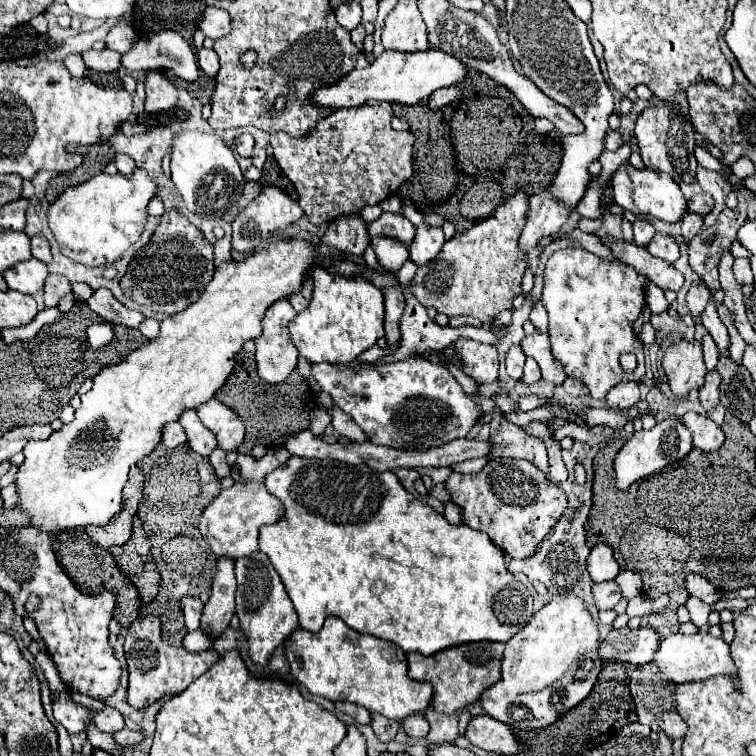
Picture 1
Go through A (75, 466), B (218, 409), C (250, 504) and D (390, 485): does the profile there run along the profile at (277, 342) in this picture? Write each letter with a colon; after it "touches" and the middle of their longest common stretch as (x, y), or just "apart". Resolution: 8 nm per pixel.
A: touches (264, 314)
B: apart
C: apart
D: apart

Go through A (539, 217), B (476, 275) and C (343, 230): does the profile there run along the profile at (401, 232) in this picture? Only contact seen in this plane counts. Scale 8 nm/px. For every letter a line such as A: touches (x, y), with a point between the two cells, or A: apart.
A: apart
B: apart
C: touches (367, 231)

